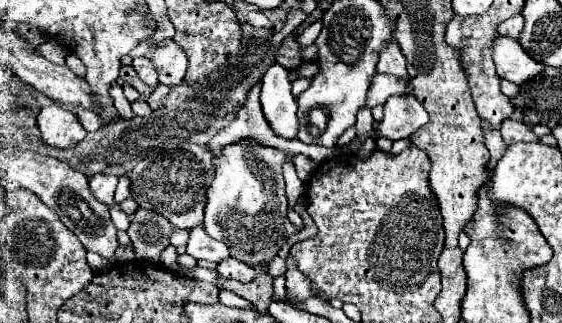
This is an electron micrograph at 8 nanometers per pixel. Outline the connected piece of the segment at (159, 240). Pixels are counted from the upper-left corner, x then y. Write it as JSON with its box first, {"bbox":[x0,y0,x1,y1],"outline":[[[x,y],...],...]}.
{"bbox":[127,209,173,263],"outline":[[[137,209],[131,219],[131,227],[127,229],[127,235],[135,247],[135,257],[141,261],[157,263],[161,251],[169,245],[171,231],[173,225],[163,219],[163,215],[147,209]]]}

